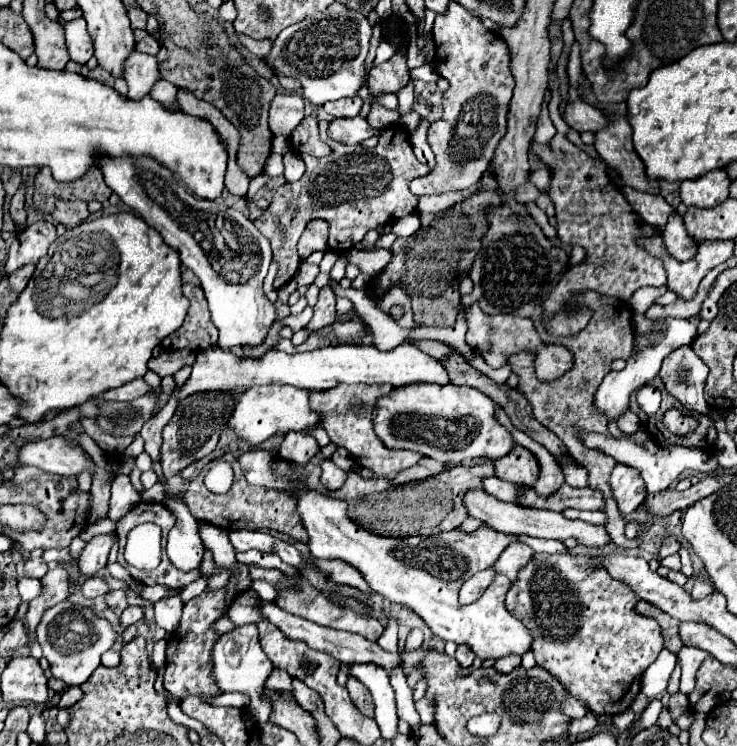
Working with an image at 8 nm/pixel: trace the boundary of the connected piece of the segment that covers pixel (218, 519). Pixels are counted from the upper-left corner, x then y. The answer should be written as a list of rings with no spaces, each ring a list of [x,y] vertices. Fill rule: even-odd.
[[[224,454],[220,460],[226,460],[234,466],[234,484],[226,494],[212,494],[204,486],[204,476],[208,472],[208,466],[200,470],[200,474],[190,480],[188,490],[184,492],[184,504],[192,512],[194,518],[204,520],[208,524],[214,524],[218,528],[224,528],[228,532],[232,530],[274,530],[282,532],[298,542],[308,542],[308,534],[302,528],[300,518],[296,516],[296,500],[290,494],[280,494],[272,488],[256,488],[244,480],[244,472],[240,470],[238,460],[232,454]]]

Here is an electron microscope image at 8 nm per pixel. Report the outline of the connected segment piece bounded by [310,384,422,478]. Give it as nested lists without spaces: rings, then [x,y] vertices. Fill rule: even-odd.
[[[340,384],[340,386],[336,386],[336,388],[332,388],[332,390],[326,390],[326,392],[312,392],[312,396],[310,396],[310,404],[316,408],[316,412],[320,412],[322,416],[326,414],[322,426],[324,426],[324,430],[328,432],[330,440],[332,440],[334,444],[346,448],[360,466],[370,468],[376,476],[382,476],[382,478],[392,478],[392,476],[396,476],[400,470],[414,466],[414,464],[422,458],[420,454],[410,452],[410,450],[390,450],[390,448],[386,448],[386,446],[378,440],[378,436],[374,434],[374,430],[372,430],[372,420],[370,420],[372,406],[374,406],[374,402],[376,402],[380,396],[388,394],[390,390],[392,390],[390,384],[382,384],[382,386],[376,386],[376,384],[354,384],[354,386]],[[352,396],[364,398],[364,402],[366,402],[364,406],[370,406],[370,408],[364,408],[364,414],[360,414],[360,416],[346,412],[346,410],[350,408]]]

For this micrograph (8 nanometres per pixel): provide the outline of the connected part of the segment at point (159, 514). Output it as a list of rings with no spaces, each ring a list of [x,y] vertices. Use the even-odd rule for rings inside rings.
[[[140,502],[124,518],[118,520],[118,524],[116,524],[116,534],[118,534],[119,542],[118,562],[126,568],[130,568],[130,566],[124,562],[124,556],[122,556],[124,554],[124,540],[127,540],[127,534],[134,526],[144,524],[144,522],[154,522],[162,528],[162,548],[165,549],[168,532],[170,532],[170,528],[173,528],[176,516],[164,504]]]

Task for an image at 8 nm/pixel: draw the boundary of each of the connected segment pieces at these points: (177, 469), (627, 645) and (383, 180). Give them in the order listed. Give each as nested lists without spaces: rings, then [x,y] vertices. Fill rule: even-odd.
[[[212,390],[212,392],[196,392],[192,396],[186,396],[180,400],[172,420],[162,430],[162,446],[160,446],[160,464],[164,470],[164,476],[170,478],[174,474],[180,474],[186,466],[190,466],[196,460],[202,460],[210,452],[216,450],[220,432],[226,428],[232,412],[234,412],[236,400],[228,392]]]
[[[534,554],[518,572],[516,582],[506,594],[506,608],[520,618],[530,630],[534,642],[532,652],[536,666],[550,672],[578,700],[582,700],[596,716],[614,716],[624,712],[640,692],[642,672],[656,660],[662,646],[660,626],[654,618],[634,612],[638,598],[618,580],[612,580],[604,568],[594,568],[588,554]]]
[[[320,120],[320,130],[322,140],[328,142],[332,152],[324,158],[302,154],[302,160],[306,162],[304,176],[298,182],[286,182],[280,186],[264,214],[254,220],[254,226],[270,240],[274,260],[280,264],[274,288],[284,286],[298,272],[300,256],[296,252],[296,244],[310,220],[326,220],[330,224],[330,248],[334,252],[346,252],[360,242],[368,230],[374,230],[380,224],[392,224],[398,218],[414,212],[418,196],[408,190],[408,184],[414,178],[430,172],[430,168],[418,162],[414,156],[408,134],[402,126],[386,128],[380,142],[370,150],[362,148],[360,144],[348,146],[330,140],[326,134],[328,120]],[[282,222],[288,222],[288,226],[282,228]]]

